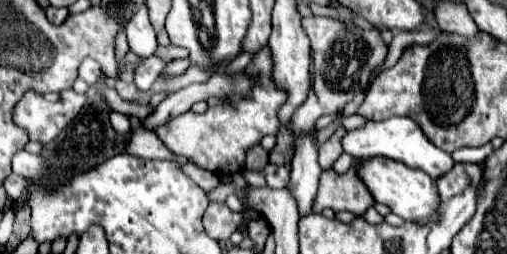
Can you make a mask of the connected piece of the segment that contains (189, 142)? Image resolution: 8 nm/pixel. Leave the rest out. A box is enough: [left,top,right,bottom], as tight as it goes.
[154,47,286,175]

